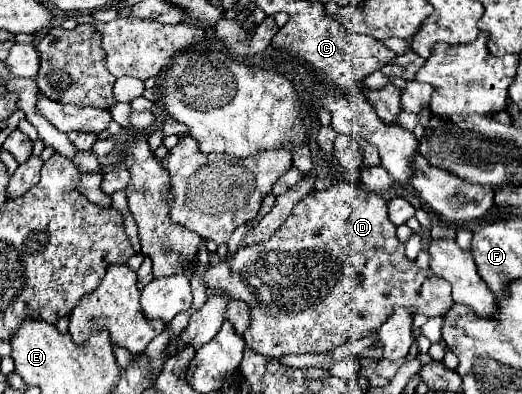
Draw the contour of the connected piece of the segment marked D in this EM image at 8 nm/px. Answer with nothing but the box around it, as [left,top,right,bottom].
[202,182,454,360]

